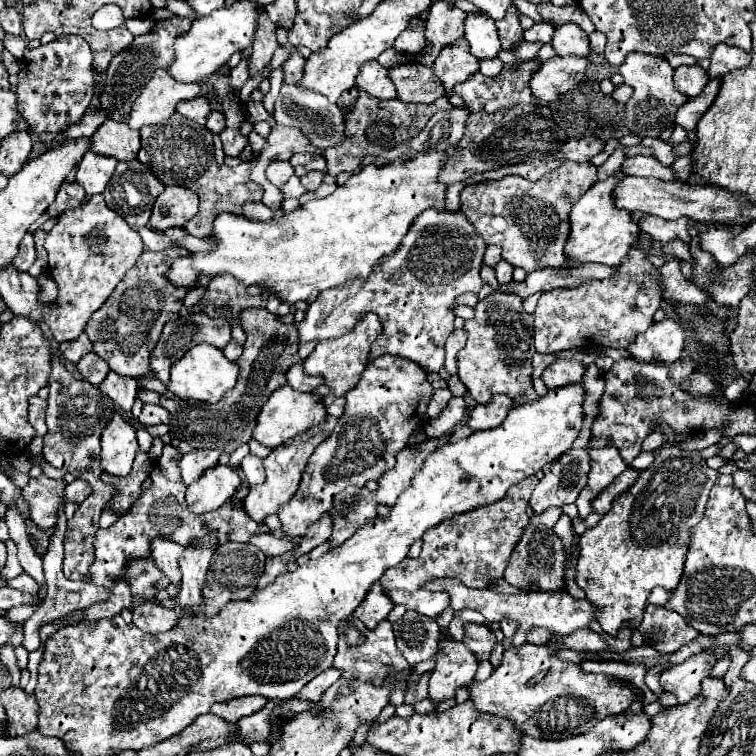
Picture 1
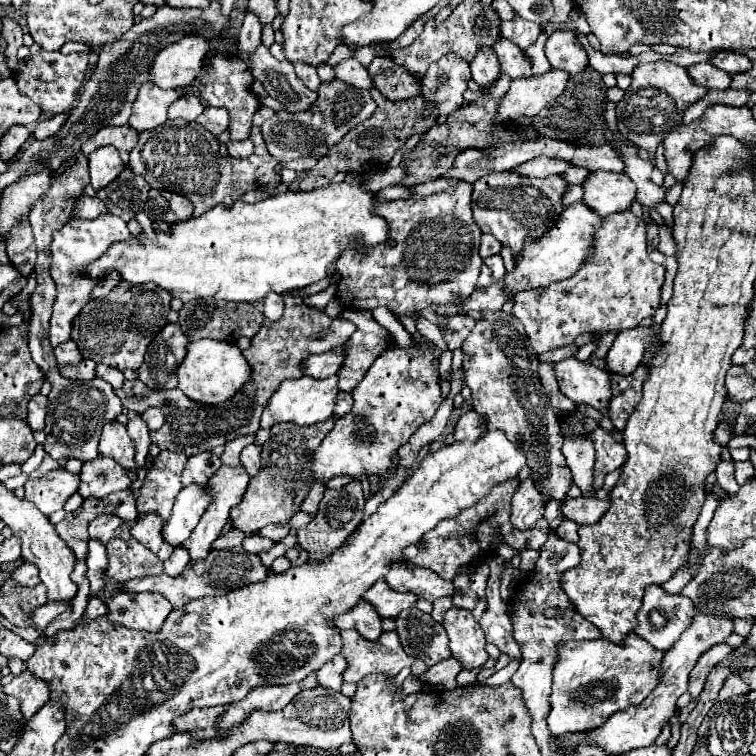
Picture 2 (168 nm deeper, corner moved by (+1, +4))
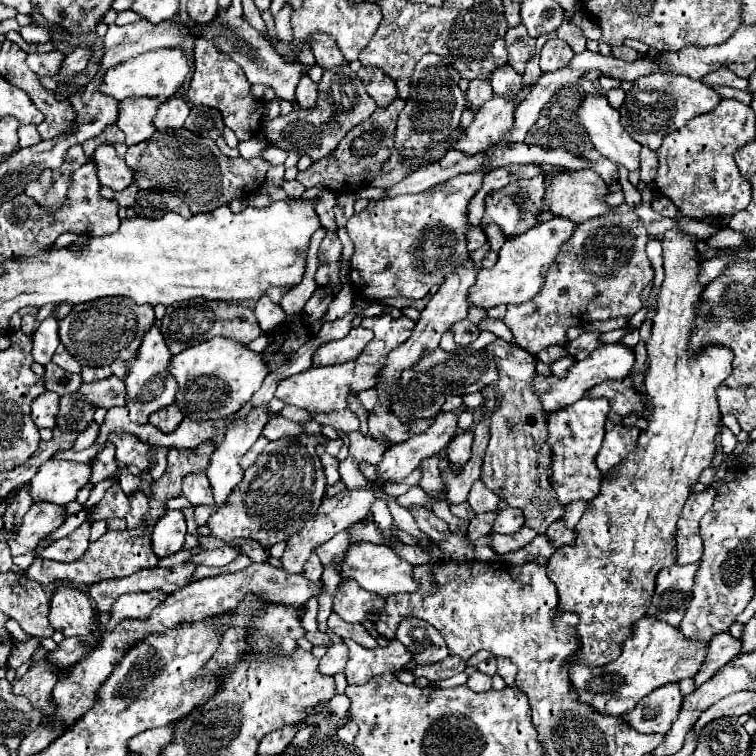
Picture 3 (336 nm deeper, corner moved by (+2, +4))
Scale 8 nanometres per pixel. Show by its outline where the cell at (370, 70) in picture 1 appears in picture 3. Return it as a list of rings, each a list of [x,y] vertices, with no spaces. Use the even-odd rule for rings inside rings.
[[[316,34],[316,42],[312,44],[312,52],[316,56],[316,64],[322,66],[324,70],[332,70],[336,66],[348,64],[346,58],[340,54],[336,42],[328,38],[328,34]]]

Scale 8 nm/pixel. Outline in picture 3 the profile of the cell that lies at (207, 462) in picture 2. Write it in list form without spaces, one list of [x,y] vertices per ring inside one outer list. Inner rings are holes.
[[[194,472],[194,474],[186,474],[184,482],[182,482],[182,494],[190,500],[192,506],[198,504],[208,504],[212,502],[212,492],[208,486],[208,478],[204,472]]]

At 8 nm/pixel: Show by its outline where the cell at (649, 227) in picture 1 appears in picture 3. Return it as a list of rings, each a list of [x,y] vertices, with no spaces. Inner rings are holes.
[[[588,94],[586,100],[582,102],[580,110],[578,110],[578,116],[580,116],[582,124],[586,126],[586,132],[588,132],[590,140],[592,140],[594,148],[596,148],[602,156],[610,158],[616,166],[624,166],[628,172],[638,172],[638,170],[640,170],[640,150],[642,150],[642,144],[638,144],[636,140],[632,140],[632,138],[626,134],[626,130],[624,130],[622,124],[620,124],[620,114],[618,114],[618,110],[614,110],[614,108],[608,104],[606,96],[592,96],[592,94]]]

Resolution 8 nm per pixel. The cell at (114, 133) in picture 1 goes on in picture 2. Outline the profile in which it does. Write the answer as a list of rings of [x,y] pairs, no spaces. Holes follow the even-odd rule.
[[[107,126],[103,130],[99,130],[97,134],[93,134],[85,144],[83,144],[83,152],[91,154],[93,150],[101,148],[101,146],[115,146],[119,150],[119,156],[123,162],[129,160],[129,152],[133,150],[133,146],[137,146],[137,132],[131,130],[129,126]]]

